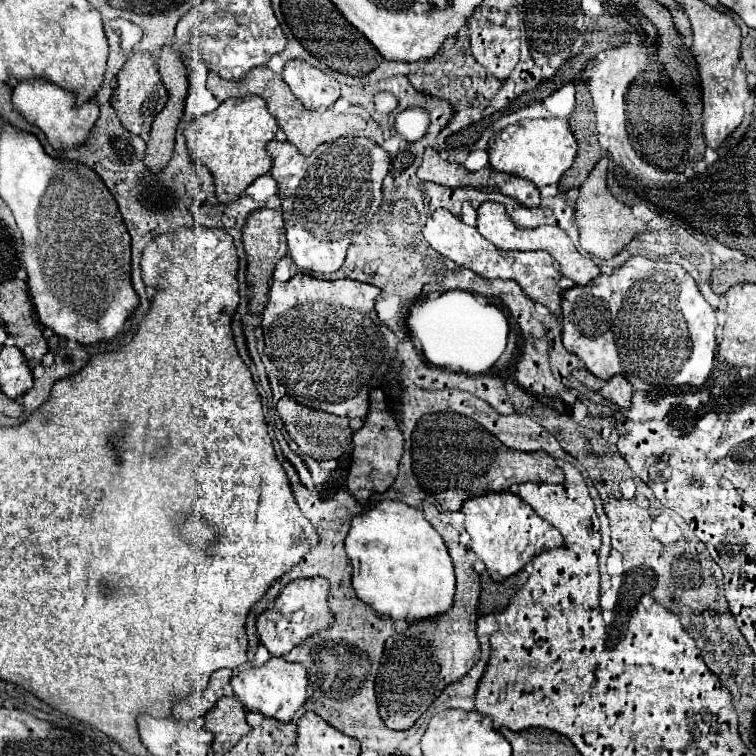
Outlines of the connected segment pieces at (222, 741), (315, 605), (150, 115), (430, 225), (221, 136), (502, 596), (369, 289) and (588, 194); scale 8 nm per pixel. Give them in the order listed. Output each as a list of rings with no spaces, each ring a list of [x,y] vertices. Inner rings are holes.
[[[234,695],[220,697],[216,705],[206,713],[204,725],[210,733],[214,733],[212,749],[216,753],[232,749],[240,741],[240,737],[250,731],[244,705]]]
[[[322,577],[298,579],[286,585],[278,595],[276,603],[258,617],[256,627],[262,645],[272,655],[286,655],[290,649],[298,647],[304,639],[320,631],[328,631],[334,625],[334,613],[328,605],[328,591],[330,591],[330,583]]]
[[[134,53],[132,57],[128,57],[116,79],[118,79],[118,87],[114,89],[114,93],[110,97],[112,107],[116,109],[124,129],[128,129],[134,135],[146,137],[154,117],[164,109],[164,105],[168,101],[168,91],[164,89],[164,85],[160,81],[152,53]]]
[[[438,209],[430,215],[424,227],[424,237],[436,249],[440,255],[452,259],[460,267],[468,267],[474,273],[478,273],[484,279],[512,279],[516,281],[524,293],[542,305],[546,305],[556,317],[560,315],[560,301],[562,301],[562,289],[558,287],[558,279],[562,277],[558,271],[556,261],[546,251],[500,251],[494,247],[488,239],[480,235],[476,227],[470,227],[462,223],[456,215],[452,215],[446,209]]]
[[[246,95],[240,99],[226,99],[212,113],[192,119],[186,125],[184,135],[188,139],[190,157],[210,169],[216,183],[218,201],[230,203],[260,175],[270,171],[272,157],[266,151],[266,143],[274,139],[276,131],[278,123],[268,113],[266,103],[256,95]]]
[[[484,571],[480,575],[480,587],[482,587],[482,593],[480,593],[480,607],[478,607],[478,613],[480,615],[488,615],[488,613],[500,613],[510,597],[526,583],[528,579],[528,573],[526,571],[520,571],[516,575],[510,575],[508,579],[504,581],[492,581],[492,577]]]
[[[302,273],[294,275],[286,283],[280,281],[272,283],[268,305],[262,311],[262,331],[266,343],[264,353],[276,365],[278,381],[286,387],[286,393],[294,401],[348,419],[366,417],[370,389],[380,385],[382,377],[388,371],[388,365],[396,355],[396,345],[398,345],[398,337],[376,315],[374,303],[378,293],[380,289],[368,283],[352,279],[324,281]]]
[[[602,157],[592,169],[590,177],[580,187],[576,201],[576,225],[580,227],[580,247],[598,259],[612,259],[644,229],[642,221],[630,221],[630,207],[620,203],[606,185],[608,157]]]

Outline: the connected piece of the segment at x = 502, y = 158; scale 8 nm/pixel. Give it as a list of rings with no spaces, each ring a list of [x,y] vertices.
[[[524,119],[508,125],[490,139],[490,167],[530,179],[536,187],[558,183],[576,157],[576,139],[566,119]]]

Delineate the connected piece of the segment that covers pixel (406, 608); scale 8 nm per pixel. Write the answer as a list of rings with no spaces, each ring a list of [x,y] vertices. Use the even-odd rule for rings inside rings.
[[[384,499],[372,511],[352,517],[344,541],[354,567],[352,587],[374,611],[392,619],[426,619],[444,613],[454,597],[454,567],[440,533],[424,519],[424,513],[402,501]]]

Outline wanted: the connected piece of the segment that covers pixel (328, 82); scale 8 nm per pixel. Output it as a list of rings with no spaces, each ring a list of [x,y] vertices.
[[[302,59],[288,61],[282,77],[306,109],[330,107],[340,97],[338,81]]]

